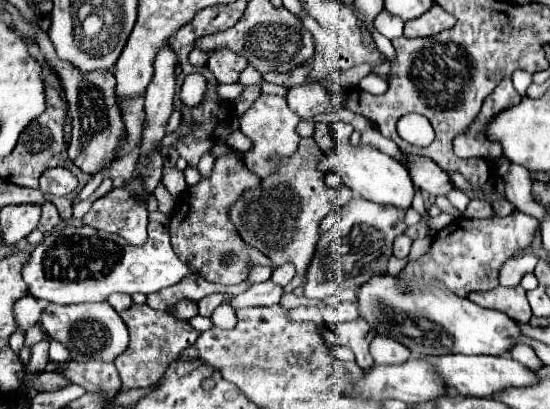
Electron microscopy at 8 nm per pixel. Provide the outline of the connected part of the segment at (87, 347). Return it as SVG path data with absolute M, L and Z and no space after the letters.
M50 303L42 313L42 325L54 341L60 341L72 355L72 361L106 361L112 363L128 345L128 329L122 317L104 303L82 305L54 305Z

